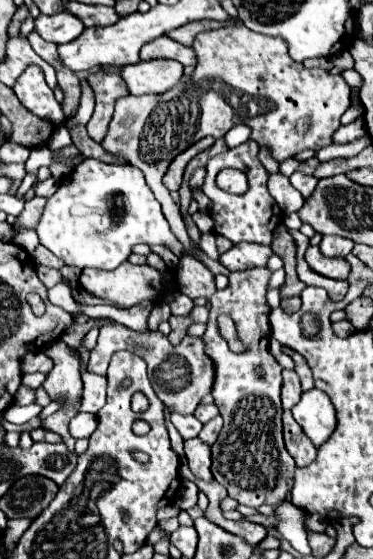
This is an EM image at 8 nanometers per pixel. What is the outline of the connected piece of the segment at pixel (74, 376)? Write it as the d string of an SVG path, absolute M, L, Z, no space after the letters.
M62 340L52 342L52 346L46 346L42 352L54 362L54 368L50 370L44 388L50 398L66 396L64 408L68 408L74 400L80 400L82 396L80 358L74 348L70 348Z

